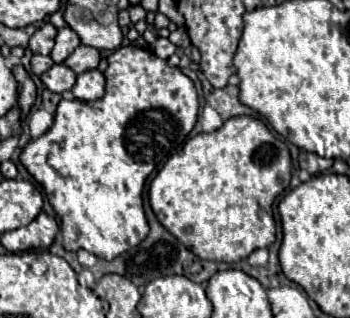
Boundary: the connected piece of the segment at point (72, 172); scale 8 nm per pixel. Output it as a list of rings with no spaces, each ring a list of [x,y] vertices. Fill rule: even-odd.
[[[124,45],[108,57],[104,77],[104,97],[92,103],[60,101],[54,125],[24,147],[20,161],[44,187],[60,217],[66,251],[86,249],[112,261],[146,239],[150,231],[142,205],[146,179],[158,169],[156,155],[162,159],[172,153],[194,129],[198,95],[180,69],[134,45]]]

